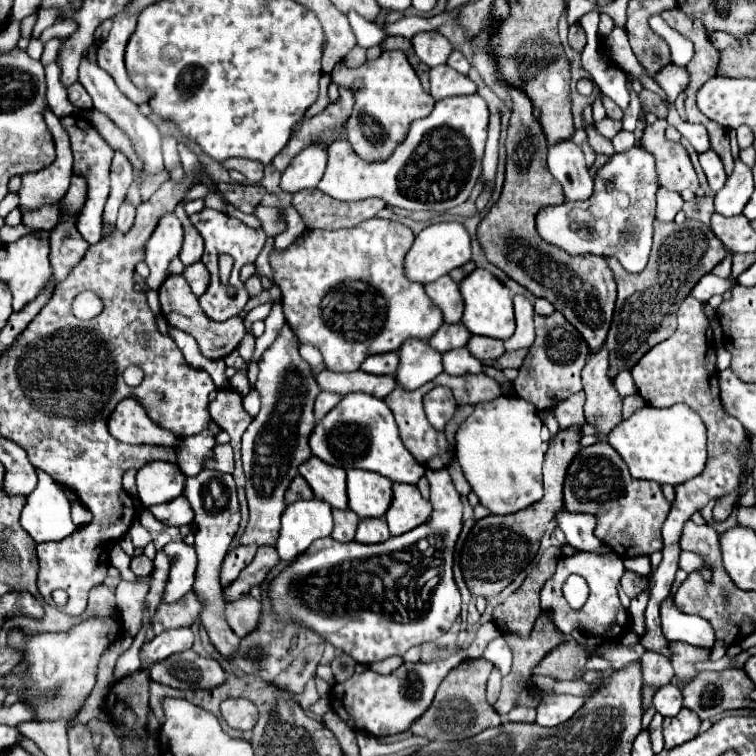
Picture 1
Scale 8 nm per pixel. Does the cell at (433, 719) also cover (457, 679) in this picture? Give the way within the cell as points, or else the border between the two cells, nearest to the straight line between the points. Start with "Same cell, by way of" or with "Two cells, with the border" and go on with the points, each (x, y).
Same cell, by way of (447, 702)

